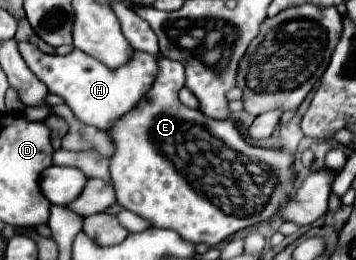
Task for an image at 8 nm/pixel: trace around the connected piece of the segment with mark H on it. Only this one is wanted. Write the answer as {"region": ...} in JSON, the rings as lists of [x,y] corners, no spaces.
{"region":[[[19,43],[19,51],[27,61],[27,67],[49,87],[51,93],[65,99],[79,121],[103,131],[111,129],[117,117],[129,113],[129,109],[133,109],[133,105],[145,97],[149,85],[153,85],[153,77],[157,77],[157,57],[141,51],[135,51],[133,61],[121,69],[109,69],[79,49],[73,49],[67,55],[45,55],[31,43]]]}

